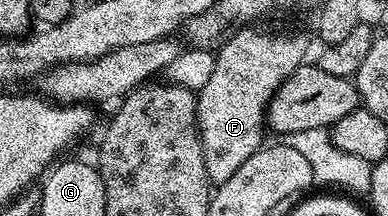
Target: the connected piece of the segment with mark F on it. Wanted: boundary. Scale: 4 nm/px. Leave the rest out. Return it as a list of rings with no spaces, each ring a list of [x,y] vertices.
[[[241,27],[225,38],[225,44],[216,50],[215,71],[211,71],[211,79],[196,90],[197,129],[201,136],[203,162],[210,182],[214,186],[222,185],[255,151],[262,148],[267,134],[267,110],[269,101],[279,91],[279,87],[293,74],[298,67],[306,64],[305,37],[301,33],[264,33],[259,27]]]

